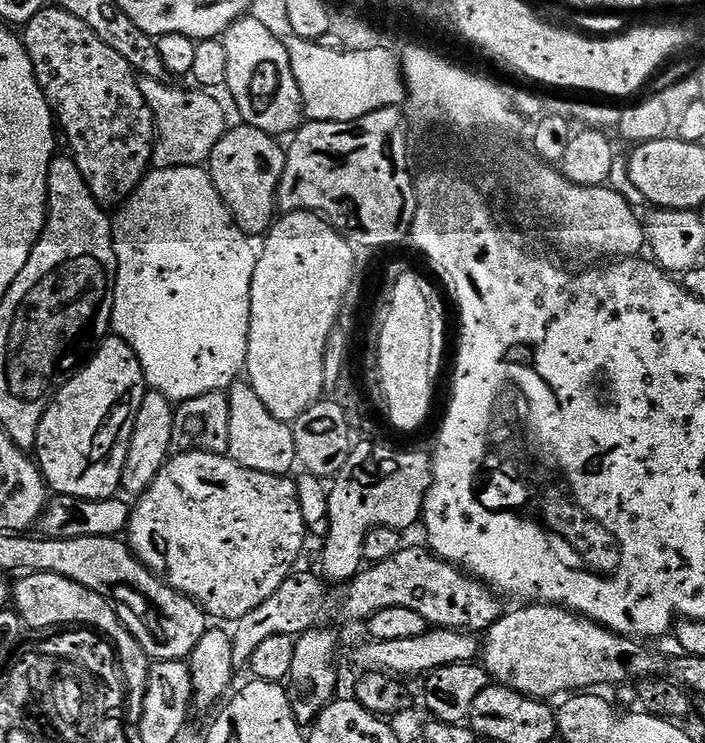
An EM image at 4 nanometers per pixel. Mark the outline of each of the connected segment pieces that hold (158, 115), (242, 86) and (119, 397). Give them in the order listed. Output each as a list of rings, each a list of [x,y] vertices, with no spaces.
[[[139,77],[142,98],[152,111],[156,121],[156,142],[152,149],[151,167],[194,168],[207,165],[214,146],[224,137],[230,127],[224,108],[208,90],[187,92],[184,88],[171,88],[171,83],[154,78]]]
[[[251,14],[230,25],[222,39],[226,46],[226,92],[232,95],[240,111],[239,119],[271,136],[291,137],[306,117],[302,90],[290,66],[287,43],[266,30]]]
[[[108,338],[96,351],[92,361],[52,399],[52,405],[38,426],[34,459],[44,476],[44,483],[56,496],[111,500],[121,491],[122,470],[126,466],[138,406],[142,406],[145,391],[144,371],[132,347],[119,338]]]

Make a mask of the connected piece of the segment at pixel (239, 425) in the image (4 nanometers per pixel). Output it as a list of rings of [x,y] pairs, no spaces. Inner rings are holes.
[[[237,382],[227,389],[228,401],[230,402],[230,446],[228,447],[227,455],[232,457],[234,462],[238,462],[242,466],[246,466],[246,470],[258,470],[262,474],[274,474],[275,476],[288,476],[291,473],[291,468],[297,467],[296,451],[294,450],[294,434],[292,433],[291,423],[274,418],[274,414],[270,414],[270,410],[266,410],[266,405],[262,403],[262,398],[258,398],[258,394],[254,394],[252,385],[247,382]]]

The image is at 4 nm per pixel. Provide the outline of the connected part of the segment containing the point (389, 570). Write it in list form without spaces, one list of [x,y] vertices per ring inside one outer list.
[[[424,546],[421,548],[401,547],[400,551],[395,552],[390,558],[357,572],[352,580],[343,585],[341,592],[344,593],[341,594],[340,600],[348,604],[349,618],[360,620],[360,622],[367,622],[371,616],[378,614],[378,610],[401,608],[414,610],[414,614],[422,614],[422,618],[426,618],[426,622],[432,628],[449,628],[455,632],[484,634],[494,626],[494,622],[500,620],[506,611],[505,605],[500,605],[501,597],[488,585],[483,584],[474,576],[469,576],[463,568],[457,568],[450,562],[439,560]]]

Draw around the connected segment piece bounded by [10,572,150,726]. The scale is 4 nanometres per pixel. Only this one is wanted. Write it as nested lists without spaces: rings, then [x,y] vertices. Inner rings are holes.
[[[34,572],[24,574],[19,577],[20,580],[10,592],[10,600],[14,605],[14,611],[25,625],[28,624],[32,628],[54,628],[56,630],[59,624],[70,624],[66,626],[83,626],[85,629],[95,630],[100,636],[107,638],[115,647],[115,654],[118,657],[119,667],[122,669],[122,680],[126,685],[126,709],[128,708],[127,723],[132,726],[139,725],[142,718],[142,702],[146,694],[146,682],[148,681],[148,670],[150,667],[150,658],[142,650],[142,646],[130,634],[130,630],[126,630],[126,626],[118,618],[118,614],[114,614],[112,607],[108,605],[108,600],[102,598],[102,594],[94,594],[94,590],[86,590],[86,586],[78,586],[78,582],[74,582],[70,578],[62,578],[58,574],[50,574],[49,572]]]

